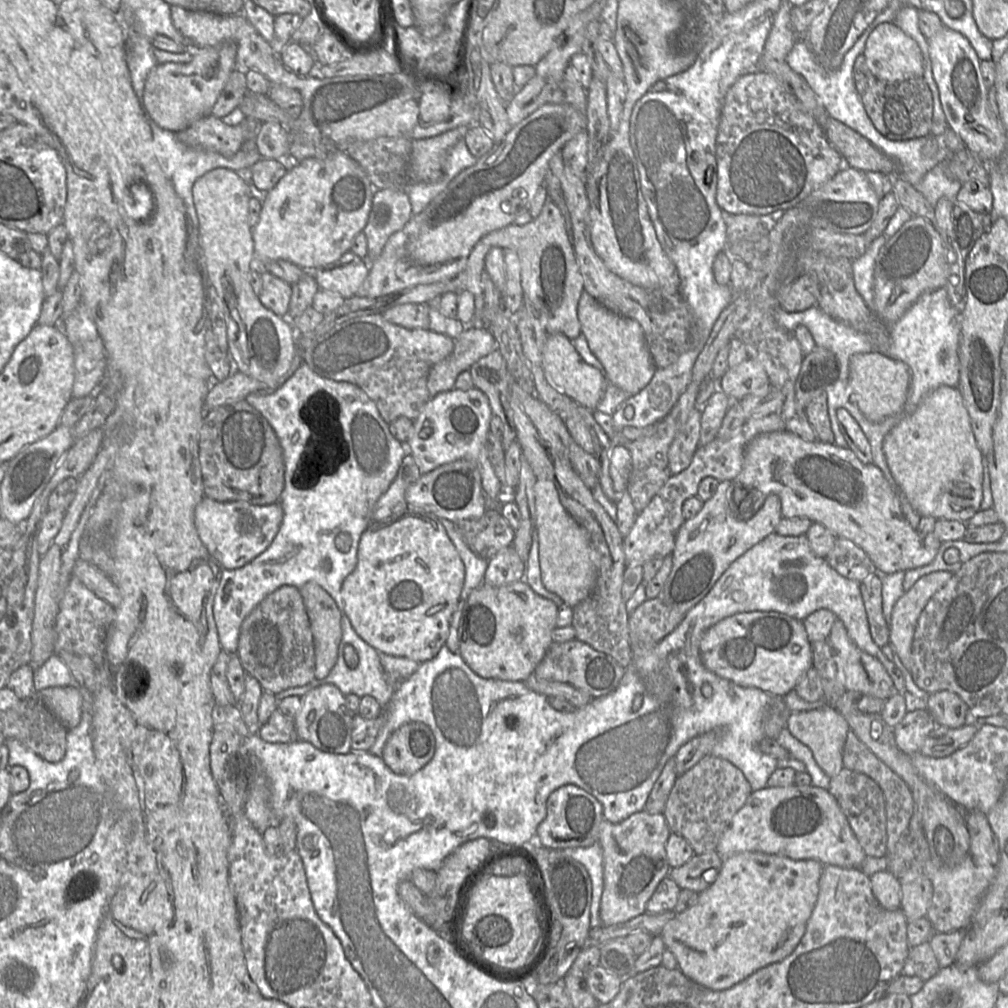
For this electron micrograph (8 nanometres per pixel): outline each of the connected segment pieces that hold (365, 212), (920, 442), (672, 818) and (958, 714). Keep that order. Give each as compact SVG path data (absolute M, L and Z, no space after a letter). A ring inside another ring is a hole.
M330 151L326 159L306 158L296 163L286 174L278 181L273 189L271 189L262 203L259 221L252 229L252 238L254 243L254 258L256 260L277 260L282 259L289 261L305 271L311 271L320 267L329 265L337 261L345 252L349 251L356 236L363 232L367 224L369 213L372 206L372 200L375 189L372 186L364 169L352 159L346 152Z
M941 385L929 392L909 416L884 437L890 472L920 516L967 523L983 500L983 455L977 446L961 392Z
M708 754L687 772L677 776L662 814L670 831L684 837L695 855L702 855L715 851L734 815L744 806L751 793L749 782L737 767Z
M938 691L927 699L927 708L939 726L959 728L965 724L968 706L955 693Z

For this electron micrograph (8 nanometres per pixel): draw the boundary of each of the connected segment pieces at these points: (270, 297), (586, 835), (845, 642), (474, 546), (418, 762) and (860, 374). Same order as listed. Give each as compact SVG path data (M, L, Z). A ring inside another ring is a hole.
M269 271L261 273L262 288L258 296L261 304L277 316L286 318L289 312L291 285Z
M566 784L549 795L546 805L547 815L536 830L536 841L543 847L588 847L599 842L600 825L604 819L603 806L593 795L574 784Z
M836 620L827 638L833 649L834 659L839 670L839 680L848 692L859 692L883 701L895 693L894 684L878 659L860 650L849 638L842 621Z
M488 508L480 518L461 520L455 526L468 547L485 560L511 546L515 538L499 508Z
M410 722L395 730L382 752L385 764L398 775L412 775L423 768L435 753L435 736L422 722Z
M877 352L858 353L850 357L848 386L851 401L865 418L878 423L902 412L911 382L907 364Z

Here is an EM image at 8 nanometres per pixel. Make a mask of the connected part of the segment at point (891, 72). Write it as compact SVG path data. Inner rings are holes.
M893 22L883 23L872 31L866 41L863 56L871 73L882 81L900 82L922 77L924 73L923 55L918 44Z

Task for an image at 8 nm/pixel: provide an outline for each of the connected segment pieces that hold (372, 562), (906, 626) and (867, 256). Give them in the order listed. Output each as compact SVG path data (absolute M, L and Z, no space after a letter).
M408 509L383 521L371 522L362 533L357 565L342 584L343 607L357 635L377 652L420 664L433 659L445 644L464 578L464 564L441 520L423 510Z
M936 571L922 576L907 592L896 602L892 610L890 622L890 642L898 654L902 664L910 672L912 668L912 642L919 616L930 598L942 588L953 576L949 571Z
M883 234L875 239L865 253L852 261L854 284L857 292L863 298L866 305L876 313L874 303L874 268L880 249L888 238Z

